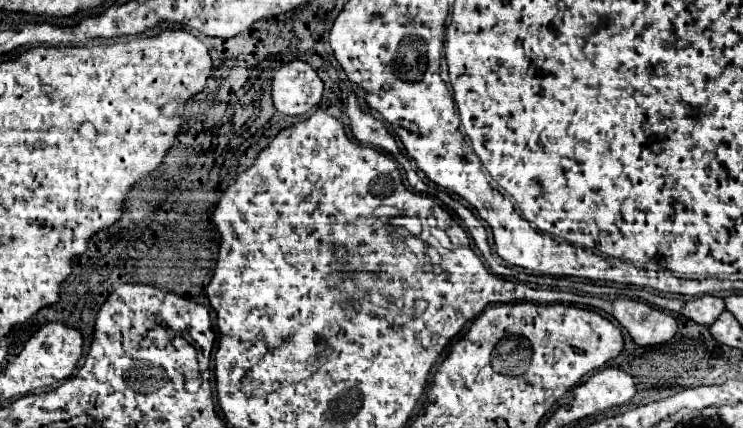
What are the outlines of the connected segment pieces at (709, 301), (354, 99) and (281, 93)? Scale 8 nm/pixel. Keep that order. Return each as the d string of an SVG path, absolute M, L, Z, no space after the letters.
M700 296L686 302L686 318L704 326L712 326L724 310L724 298L720 296Z
M354 92L348 96L346 112L348 112L348 118L350 118L352 134L354 134L354 138L356 138L358 142L378 146L378 148L382 148L384 152L392 154L392 156L400 162L400 166L406 170L410 186L412 186L414 190L418 190L418 192L432 194L430 186L428 186L426 182L422 182L422 180L420 180L420 176L416 176L414 166L412 166L412 164L408 164L408 158L400 152L400 148L396 146L394 136L386 130L386 126L384 126L380 120L376 120L374 116L370 116L370 114L362 112L362 108L360 108L360 104L358 104L358 96L356 96Z
M292 60L276 70L272 78L274 108L288 116L300 116L312 110L322 98L324 84L316 70L302 60Z

